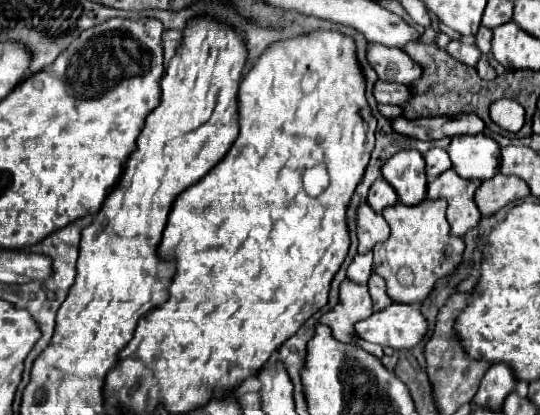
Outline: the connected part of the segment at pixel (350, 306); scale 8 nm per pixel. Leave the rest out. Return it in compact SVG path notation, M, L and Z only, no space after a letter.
M344 280L340 286L340 302L320 318L322 324L326 324L334 338L340 342L356 344L356 330L354 322L360 322L362 318L368 318L372 314L372 300L366 286L354 284L350 280Z

